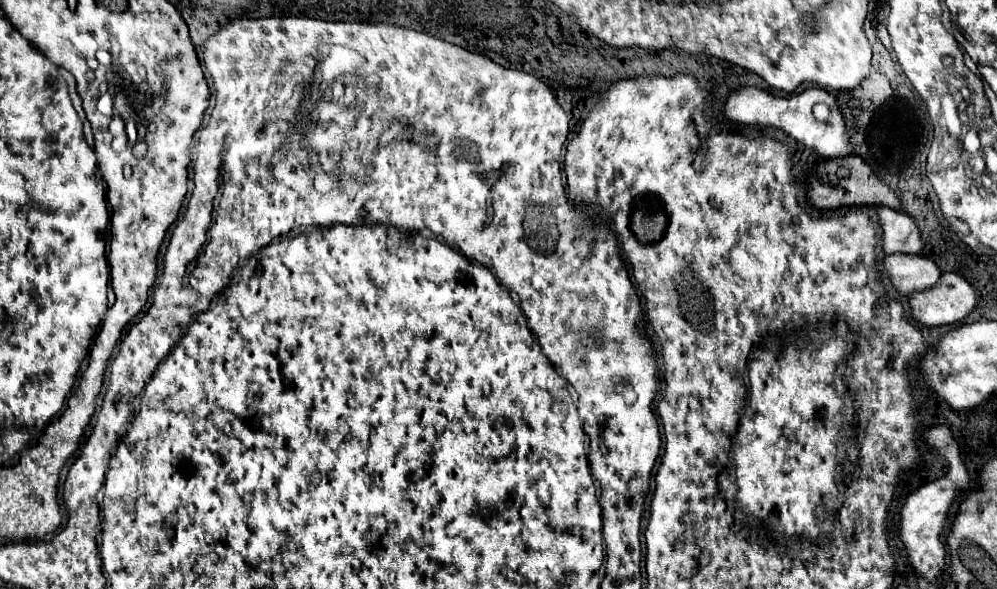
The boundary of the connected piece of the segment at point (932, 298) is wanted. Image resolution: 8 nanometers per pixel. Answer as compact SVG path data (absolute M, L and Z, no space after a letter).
M942 273L942 283L934 291L910 295L914 317L930 327L964 321L978 307L978 301L976 289L956 273Z

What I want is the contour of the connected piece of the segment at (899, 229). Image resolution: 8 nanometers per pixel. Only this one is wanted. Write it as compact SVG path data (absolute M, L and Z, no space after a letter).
M890 207L878 209L880 225L882 225L882 247L886 255L892 253L912 253L920 255L924 251L924 241L920 237L920 229L914 219L906 213L892 211Z

